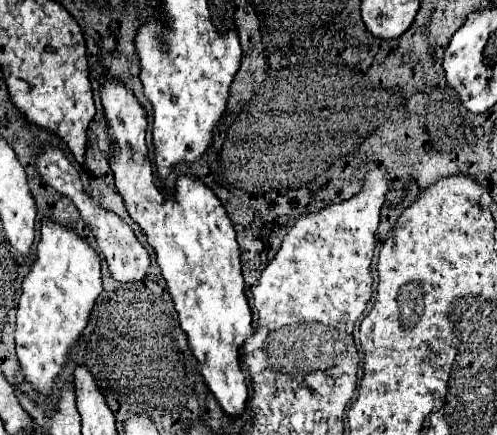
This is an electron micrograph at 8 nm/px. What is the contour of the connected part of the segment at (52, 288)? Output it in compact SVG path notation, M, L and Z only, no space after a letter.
M42 218L40 234L42 238L36 246L36 260L22 282L22 296L16 310L16 354L24 368L26 380L42 394L50 394L54 378L66 364L66 354L76 344L76 340L80 338L82 330L88 324L90 310L98 294L102 292L102 278L100 278L100 258L96 250L78 232L54 222L52 218Z

